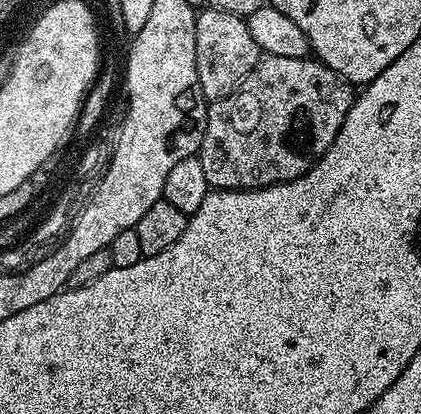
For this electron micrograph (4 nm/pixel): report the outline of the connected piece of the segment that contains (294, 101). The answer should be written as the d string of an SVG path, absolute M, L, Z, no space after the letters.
M264 54L250 76L246 76L230 96L222 96L209 105L198 151L209 187L213 190L259 190L261 186L273 186L302 176L325 154L330 144L334 144L353 101L353 87L315 57Z

